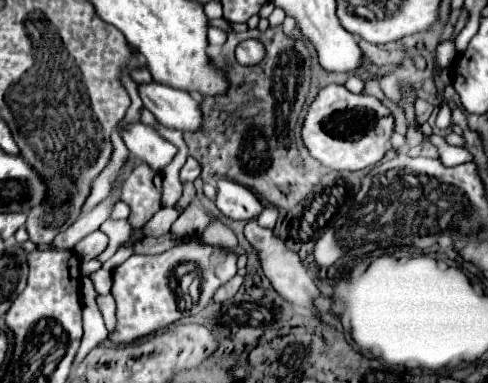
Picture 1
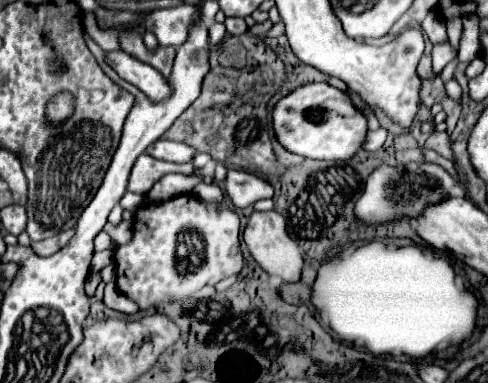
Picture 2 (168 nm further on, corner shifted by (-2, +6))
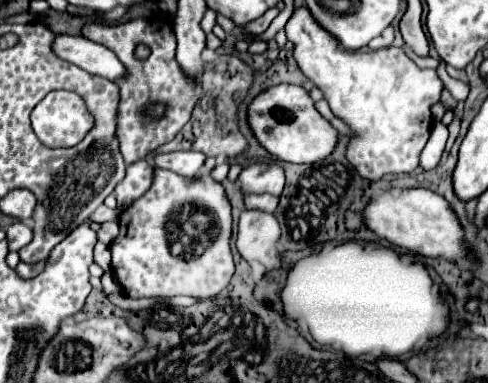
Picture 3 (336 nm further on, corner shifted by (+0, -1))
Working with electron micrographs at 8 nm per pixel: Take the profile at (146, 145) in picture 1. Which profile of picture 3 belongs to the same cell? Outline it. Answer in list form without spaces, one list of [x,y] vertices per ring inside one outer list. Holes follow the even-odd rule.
[[[174,151],[174,153],[162,153],[154,157],[154,165],[162,169],[170,169],[182,177],[196,177],[204,167],[206,155],[198,151]]]

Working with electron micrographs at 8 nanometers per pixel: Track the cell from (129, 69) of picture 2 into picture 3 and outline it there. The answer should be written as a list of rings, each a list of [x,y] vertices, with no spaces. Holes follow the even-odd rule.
[[[56,35],[52,43],[52,51],[60,59],[74,63],[88,73],[106,77],[110,81],[118,79],[120,75],[126,75],[126,69],[110,49],[82,35]]]

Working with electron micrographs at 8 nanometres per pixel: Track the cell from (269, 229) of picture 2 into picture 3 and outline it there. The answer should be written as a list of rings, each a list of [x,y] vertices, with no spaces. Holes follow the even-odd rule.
[[[244,209],[240,213],[236,247],[246,261],[260,261],[266,269],[280,267],[280,251],[276,247],[278,239],[280,239],[280,225],[278,225],[278,221],[272,213],[266,213],[266,211],[260,211],[260,209]]]

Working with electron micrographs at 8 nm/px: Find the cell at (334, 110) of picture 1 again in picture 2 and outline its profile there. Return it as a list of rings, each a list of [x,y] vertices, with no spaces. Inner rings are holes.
[[[318,82],[296,88],[274,106],[274,132],[280,144],[294,154],[314,160],[346,162],[362,150],[368,134],[368,118],[352,104],[348,92],[328,82]]]

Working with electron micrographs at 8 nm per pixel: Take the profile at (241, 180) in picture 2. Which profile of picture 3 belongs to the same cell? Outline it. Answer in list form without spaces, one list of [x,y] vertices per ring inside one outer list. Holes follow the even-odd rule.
[[[252,163],[238,177],[242,191],[280,195],[284,187],[284,169],[276,163]]]

